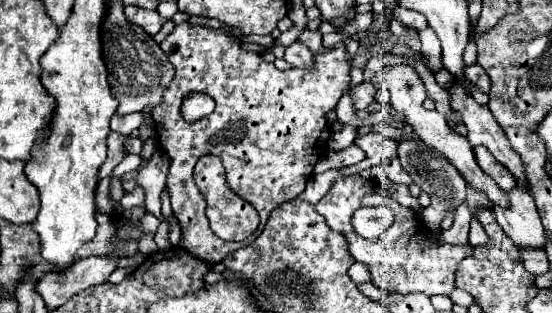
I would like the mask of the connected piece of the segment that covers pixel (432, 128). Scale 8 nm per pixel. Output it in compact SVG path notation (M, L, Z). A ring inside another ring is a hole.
M398 64L398 66L392 66L392 68L386 68L384 72L378 74L378 80L382 82L382 86L390 92L390 98L392 98L392 108L404 116L404 120L414 128L416 136L432 150L436 152L442 152L442 156L448 158L448 162L462 174L462 178L470 184L472 190L476 190L478 194L484 194L490 202L490 206L502 206L502 208L508 208L510 206L510 200L508 200L508 194L488 176L480 170L478 162L476 162L476 156L474 156L474 148L470 146L468 138L466 136L460 136L456 134L452 128L448 128L446 120L442 114L438 114L436 110L426 110L422 106L422 102L426 100L426 88L424 88L424 82L422 78L416 74L416 70L412 66L404 66L404 64Z

